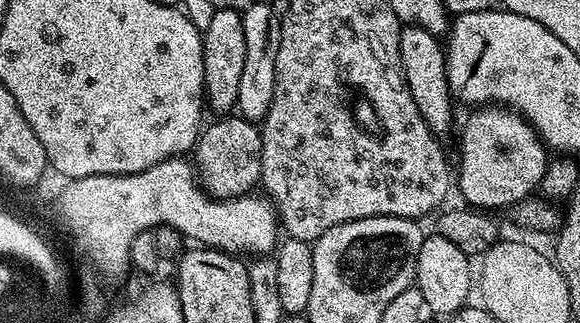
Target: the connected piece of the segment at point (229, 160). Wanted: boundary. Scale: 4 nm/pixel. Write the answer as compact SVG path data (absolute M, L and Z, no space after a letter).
M239 114L222 115L214 119L213 125L206 127L197 138L195 172L199 183L210 196L218 200L234 200L237 196L248 196L261 182L261 130L252 120L245 120Z

